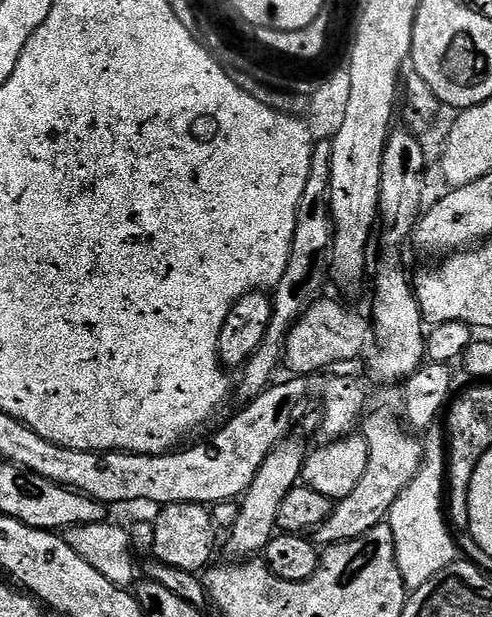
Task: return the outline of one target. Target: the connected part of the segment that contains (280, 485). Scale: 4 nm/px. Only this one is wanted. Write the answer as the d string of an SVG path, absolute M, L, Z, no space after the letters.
M283 441L272 449L256 473L252 485L245 495L241 496L238 516L233 527L229 528L230 540L226 543L227 556L230 557L254 557L257 553L265 552L270 540L279 530L278 514L284 497L293 487L299 486L302 477L302 466L306 464L308 447L302 443L290 443Z

